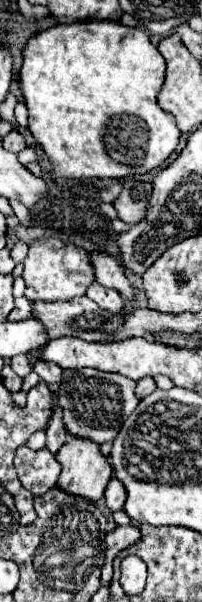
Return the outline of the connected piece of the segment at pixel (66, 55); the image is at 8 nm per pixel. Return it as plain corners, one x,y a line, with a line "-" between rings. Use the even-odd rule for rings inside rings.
75,21
71,25
57,23
33,35
23,49
19,85
29,109
29,131
47,153
53,173
65,179
119,179
161,167
175,151
181,135
175,117
157,105
163,77
163,55
149,41
149,35
137,27
125,27
115,21

